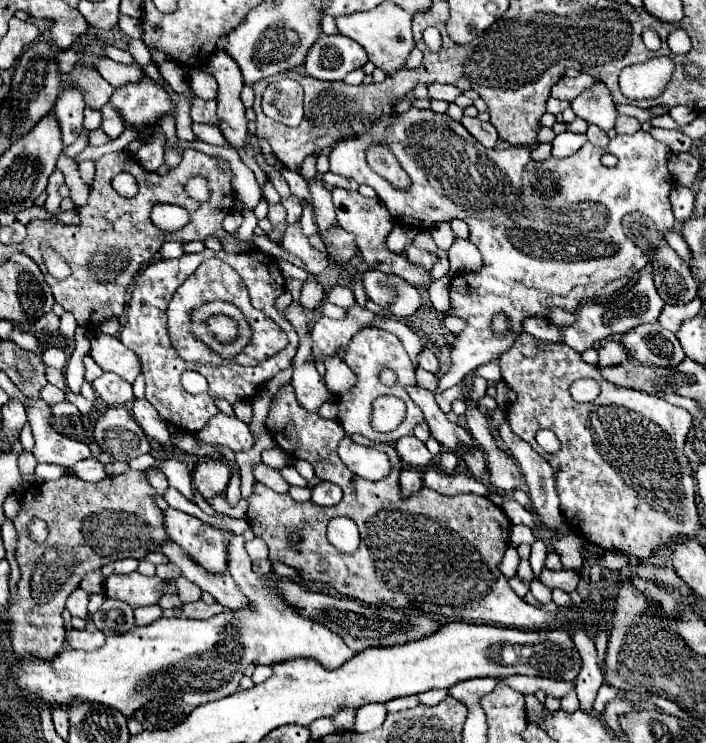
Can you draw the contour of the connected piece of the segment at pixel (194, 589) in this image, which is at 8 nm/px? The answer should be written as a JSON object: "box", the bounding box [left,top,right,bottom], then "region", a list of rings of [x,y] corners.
{"box":[175,577,201,603],"region":[[[179,577],[175,583],[177,583],[177,595],[179,595],[181,603],[199,601],[199,597],[201,597],[201,589],[199,589],[195,583],[187,581],[185,577]]]}

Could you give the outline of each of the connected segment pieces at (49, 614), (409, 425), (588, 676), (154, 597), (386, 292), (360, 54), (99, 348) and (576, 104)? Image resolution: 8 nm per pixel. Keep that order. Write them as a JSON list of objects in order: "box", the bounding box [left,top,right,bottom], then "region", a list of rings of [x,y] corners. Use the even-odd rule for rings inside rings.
[{"box":[9,468,165,661],"region":[[[129,468],[117,477],[107,477],[101,483],[85,483],[75,475],[63,475],[57,481],[47,483],[33,483],[21,499],[21,511],[13,519],[17,529],[17,549],[15,559],[21,569],[21,579],[17,583],[17,601],[9,603],[9,621],[11,625],[11,639],[13,651],[19,661],[27,657],[35,657],[41,661],[49,661],[59,655],[65,629],[61,613],[65,609],[65,599],[71,595],[75,587],[81,585],[81,579],[105,567],[109,561],[117,559],[145,559],[149,553],[159,551],[165,541],[165,525],[163,525],[163,511],[155,505],[156,492],[146,479],[144,472]],[[31,517],[43,519],[49,527],[49,537],[37,545],[37,541],[29,539],[29,521]]]},{"box":[336,327,425,445],"region":[[[367,327],[367,329],[361,329],[351,341],[349,345],[345,347],[343,351],[343,361],[349,365],[349,369],[353,369],[353,373],[357,375],[357,383],[346,394],[337,398],[336,404],[339,409],[339,415],[337,415],[337,421],[341,423],[341,427],[345,429],[347,435],[351,433],[359,433],[359,435],[365,435],[367,439],[371,439],[373,443],[389,443],[393,445],[399,437],[403,435],[413,435],[413,427],[423,423],[425,417],[423,417],[423,411],[411,401],[409,393],[407,393],[407,387],[413,387],[417,385],[415,381],[415,367],[411,365],[411,359],[407,355],[407,351],[403,349],[401,341],[393,335],[393,333],[387,333],[383,329],[377,329],[377,327]],[[383,369],[391,369],[395,375],[397,375],[397,383],[393,387],[387,387],[387,385],[381,385],[379,381],[379,373]],[[381,395],[395,395],[395,397],[401,397],[407,405],[407,421],[405,421],[405,427],[397,427],[395,431],[391,431],[389,435],[377,435],[369,421],[371,421],[371,403],[381,397]]]},{"box":[573,629,603,711],"region":[[[577,629],[573,633],[573,641],[575,641],[579,657],[581,657],[581,671],[575,679],[575,691],[579,697],[581,709],[591,711],[597,691],[603,685],[603,673],[597,667],[597,653],[595,653],[593,639],[583,629]]]},{"box":[105,573,163,609],"region":[[[129,573],[129,575],[111,575],[107,577],[105,583],[105,593],[107,597],[119,599],[129,603],[133,609],[155,605],[159,597],[163,595],[161,591],[163,581],[159,577],[145,577],[141,573]]]},{"box":[363,271,421,317],"region":[[[381,271],[363,273],[363,287],[369,299],[387,309],[393,317],[409,317],[421,305],[419,291],[397,275],[385,275]]]},{"box":[305,35,367,81],"region":[[[321,35],[311,47],[305,69],[311,77],[323,81],[341,81],[349,71],[367,63],[365,49],[345,35]]]},{"box":[89,333,141,383],"region":[[[105,333],[93,335],[89,355],[103,371],[113,371],[129,383],[133,383],[135,377],[141,373],[141,361],[137,353],[125,347],[117,337]]]},{"box":[571,81,617,131],"region":[[[597,81],[591,89],[583,91],[577,99],[573,99],[571,109],[575,111],[577,117],[601,127],[603,131],[609,131],[617,117],[609,89],[601,81]]]}]

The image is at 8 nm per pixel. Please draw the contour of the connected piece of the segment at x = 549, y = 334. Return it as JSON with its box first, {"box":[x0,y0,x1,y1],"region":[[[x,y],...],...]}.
{"box":[523,317,561,341],"region":[[[525,317],[523,321],[523,331],[533,335],[535,339],[541,339],[541,341],[561,341],[561,335],[559,335],[559,329],[545,317]]]}

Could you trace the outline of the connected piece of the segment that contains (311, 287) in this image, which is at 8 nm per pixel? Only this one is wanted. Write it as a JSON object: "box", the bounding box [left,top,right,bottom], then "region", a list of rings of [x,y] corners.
{"box":[301,281,325,309],"region":[[[305,281],[303,287],[301,287],[301,305],[303,307],[309,307],[309,309],[315,309],[321,305],[323,301],[323,295],[325,295],[325,289],[321,283],[317,281]]]}

